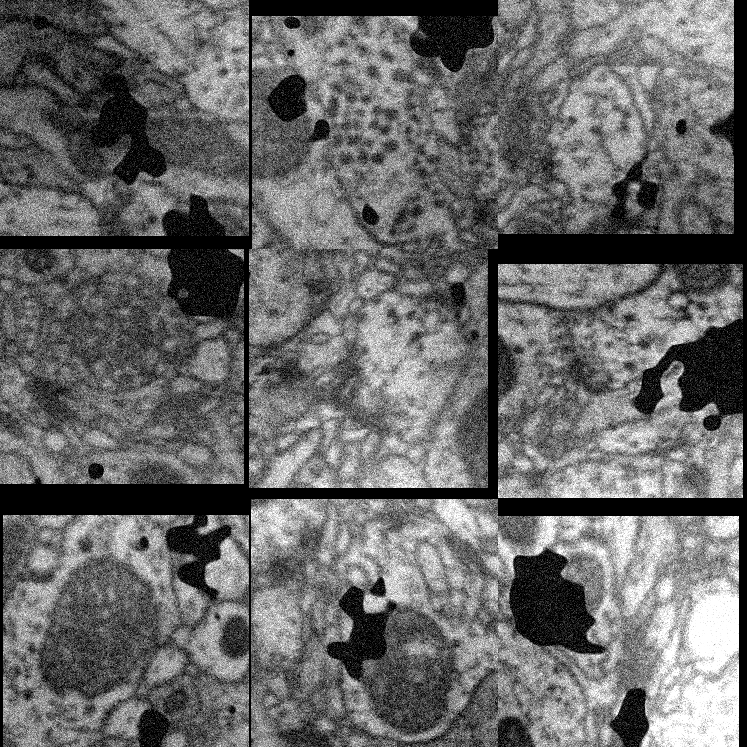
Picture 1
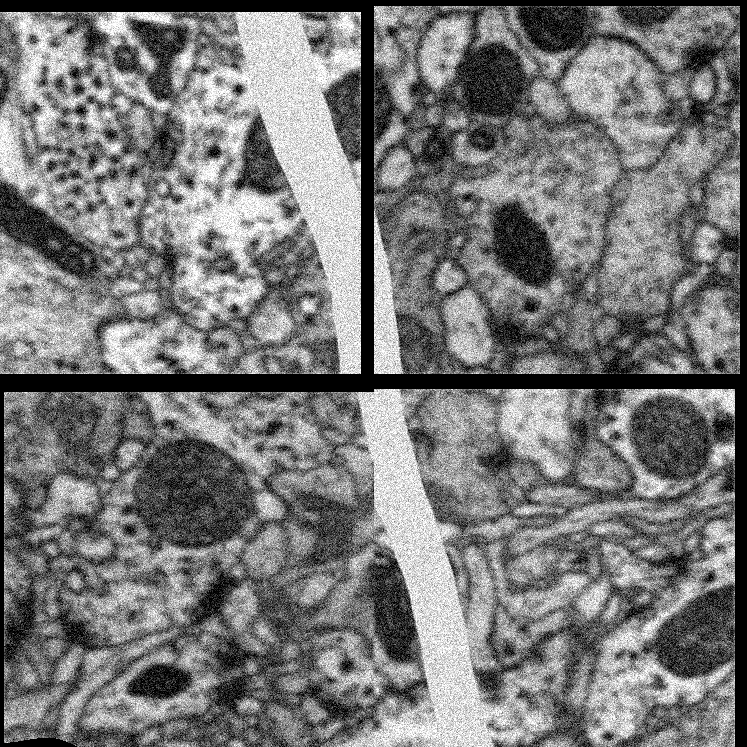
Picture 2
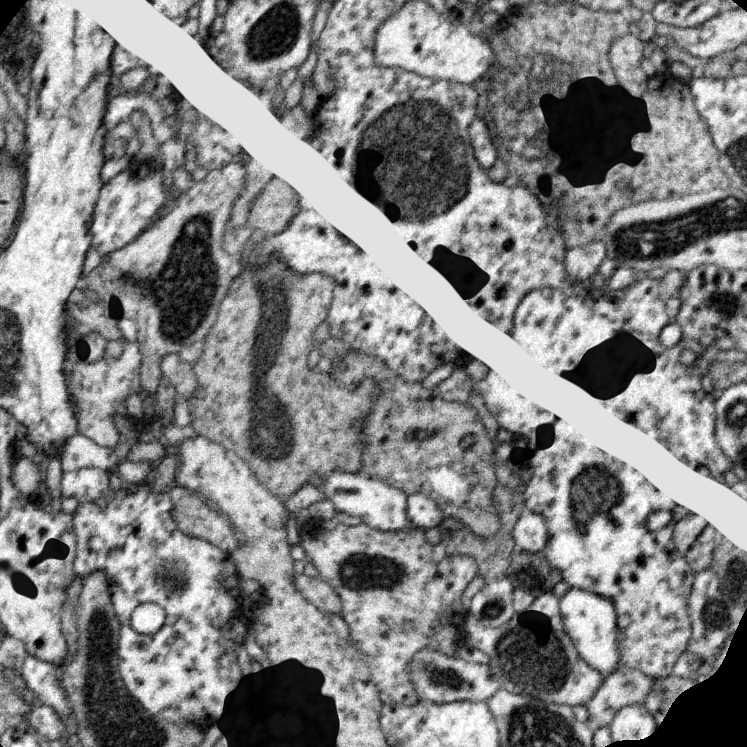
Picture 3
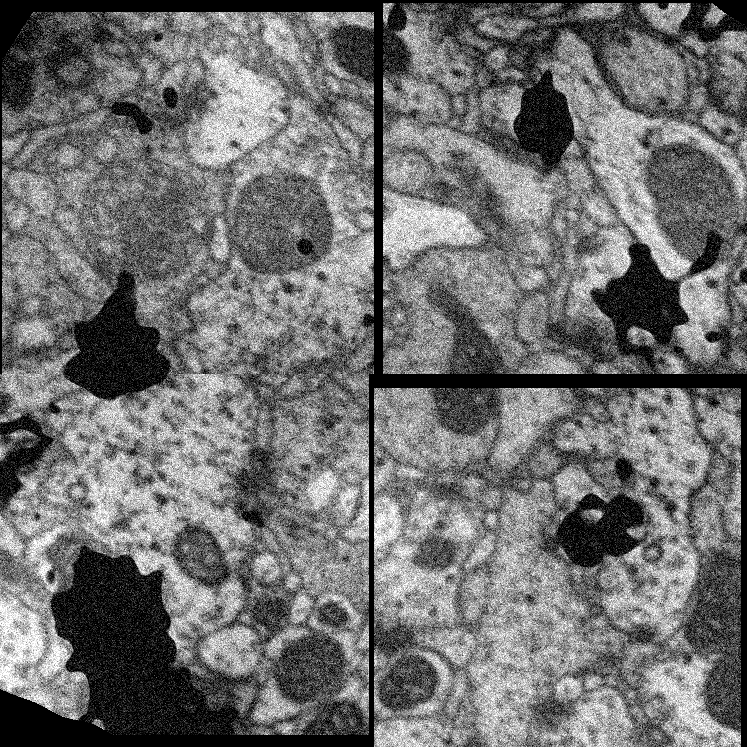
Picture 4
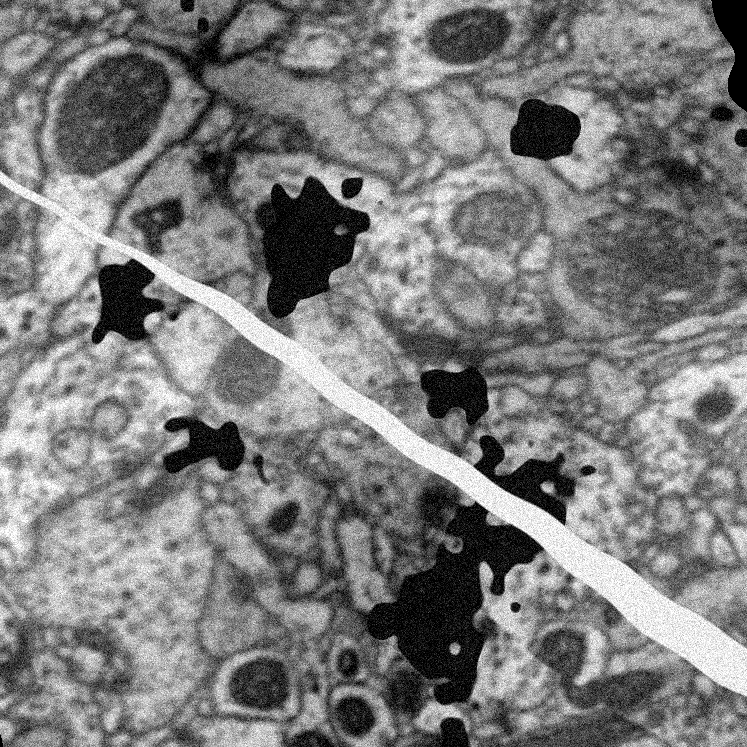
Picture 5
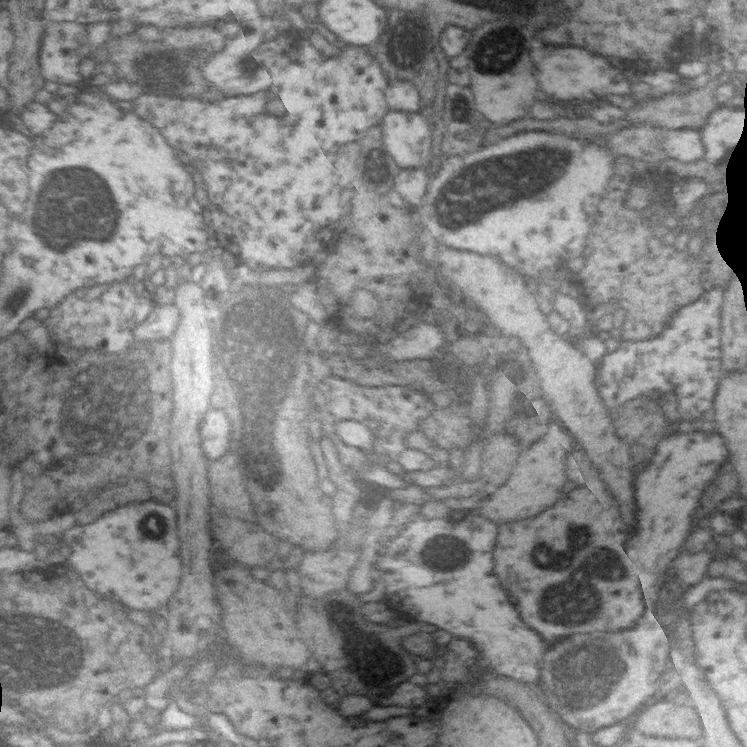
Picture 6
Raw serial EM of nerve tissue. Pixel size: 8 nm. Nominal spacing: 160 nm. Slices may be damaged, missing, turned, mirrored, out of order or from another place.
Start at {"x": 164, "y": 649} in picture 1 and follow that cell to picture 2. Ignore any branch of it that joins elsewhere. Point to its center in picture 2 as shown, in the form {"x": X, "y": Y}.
{"x": 494, "y": 83}

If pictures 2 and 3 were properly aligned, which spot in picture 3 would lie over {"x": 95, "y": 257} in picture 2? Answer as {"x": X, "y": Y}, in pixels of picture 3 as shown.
{"x": 651, "y": 253}

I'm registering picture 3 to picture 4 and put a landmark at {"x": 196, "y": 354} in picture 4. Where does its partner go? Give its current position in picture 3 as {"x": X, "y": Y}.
{"x": 540, "y": 259}

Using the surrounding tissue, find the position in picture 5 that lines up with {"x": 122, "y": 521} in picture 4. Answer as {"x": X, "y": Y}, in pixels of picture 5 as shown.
{"x": 538, "y": 597}

